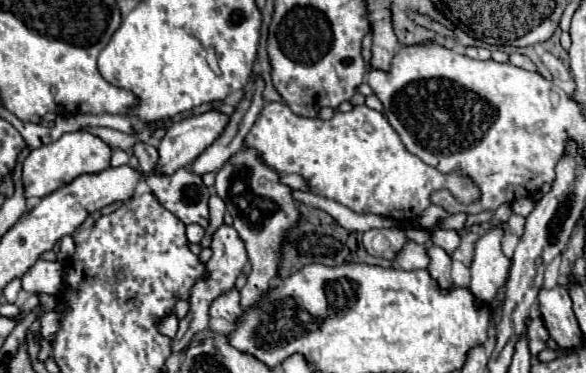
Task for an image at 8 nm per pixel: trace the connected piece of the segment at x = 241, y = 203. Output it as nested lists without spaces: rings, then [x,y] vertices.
[[[243,148],[229,158],[229,162],[215,176],[215,190],[233,216],[233,228],[239,232],[249,254],[251,274],[241,290],[241,308],[249,308],[249,304],[257,304],[257,296],[269,288],[269,282],[279,266],[281,240],[301,214],[291,196],[291,188],[281,184],[279,174],[265,168],[265,164],[257,160],[257,152],[251,148]]]

